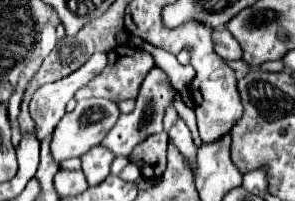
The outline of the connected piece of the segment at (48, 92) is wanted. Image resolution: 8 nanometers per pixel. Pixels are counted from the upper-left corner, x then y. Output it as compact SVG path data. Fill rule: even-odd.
M94 53L78 71L74 71L72 75L42 85L32 101L30 101L30 115L36 123L36 137L42 141L44 137L48 137L54 127L58 125L58 121L62 119L62 115L66 113L64 107L66 103L74 97L74 93L86 85L88 81L92 81L98 73L102 73L102 69L108 63L108 55L106 53Z

